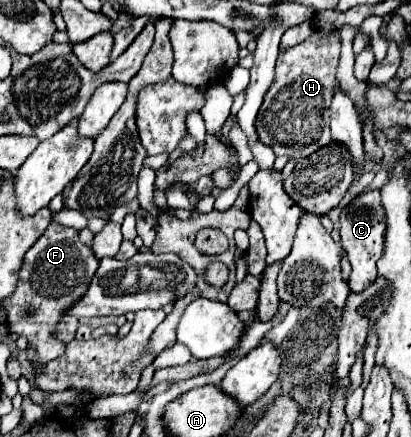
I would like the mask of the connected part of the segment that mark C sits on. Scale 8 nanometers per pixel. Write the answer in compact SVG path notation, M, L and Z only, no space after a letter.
M365 190L361 196L357 196L349 206L343 208L341 214L341 244L347 252L347 258L353 266L353 272L349 276L349 288L351 292L363 292L369 284L377 278L377 260L383 252L383 240L385 240L385 214L381 208L379 190Z

